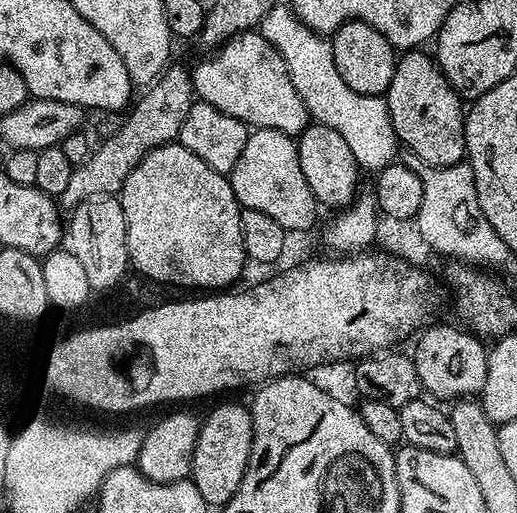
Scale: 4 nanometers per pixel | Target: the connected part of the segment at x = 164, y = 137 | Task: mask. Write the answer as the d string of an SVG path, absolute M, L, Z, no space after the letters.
M168 66L167 70L144 90L147 92L140 99L138 96L134 100L133 106L126 112L127 120L96 151L94 148L82 163L72 166L69 185L61 196L64 208L74 209L79 203L88 200L118 196L129 173L150 151L178 140L181 125L193 102L193 92L190 70L186 66L175 66Z

